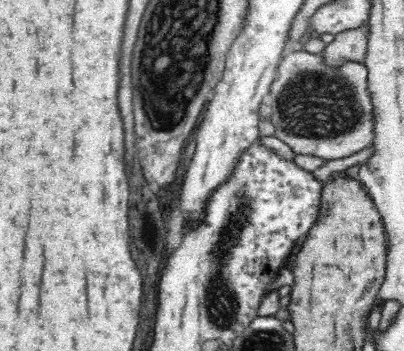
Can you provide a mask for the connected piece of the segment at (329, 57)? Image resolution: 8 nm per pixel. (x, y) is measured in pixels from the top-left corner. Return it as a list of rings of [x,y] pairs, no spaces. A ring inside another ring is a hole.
[[[369,20],[358,28],[350,28],[334,34],[334,39],[321,52],[322,61],[328,67],[338,68],[344,63],[364,62],[369,37]]]

